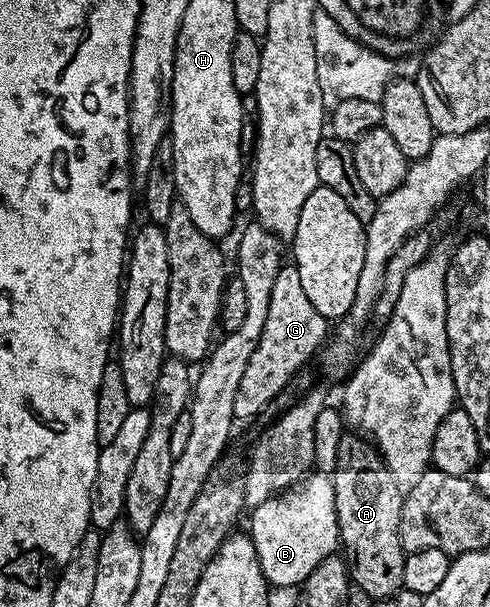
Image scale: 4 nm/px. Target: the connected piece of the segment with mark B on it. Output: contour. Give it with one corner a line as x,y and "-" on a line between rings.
312,473
279,495
251,508
252,528
260,568
272,587
299,588
329,555
337,554
340,530
334,505
334,485
324,473

